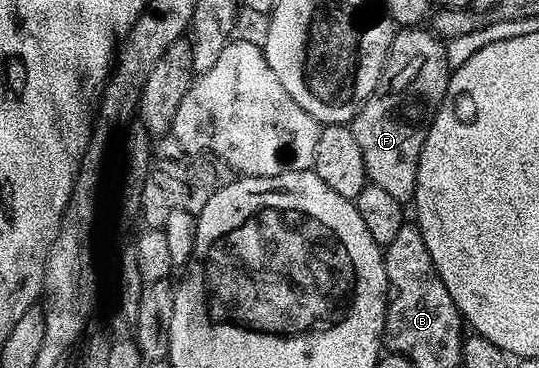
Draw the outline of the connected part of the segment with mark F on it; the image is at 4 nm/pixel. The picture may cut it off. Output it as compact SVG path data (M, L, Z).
M426 27L399 28L394 34L394 42L386 63L385 88L368 98L364 108L354 117L352 128L356 135L356 143L360 143L360 149L364 151L364 165L369 184L388 191L392 199L403 203L413 202L424 139L428 135L431 123L436 119L442 100L446 97L451 72L443 38Z

